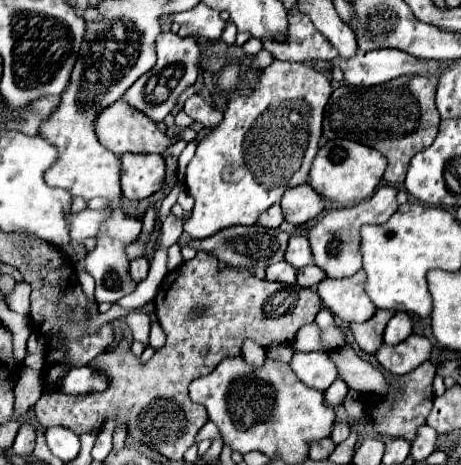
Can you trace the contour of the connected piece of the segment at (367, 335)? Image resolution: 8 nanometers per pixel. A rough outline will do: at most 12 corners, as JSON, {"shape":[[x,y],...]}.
{"shape":[[377,309],[369,321],[351,323],[355,341],[373,355],[383,343],[391,311]]}

